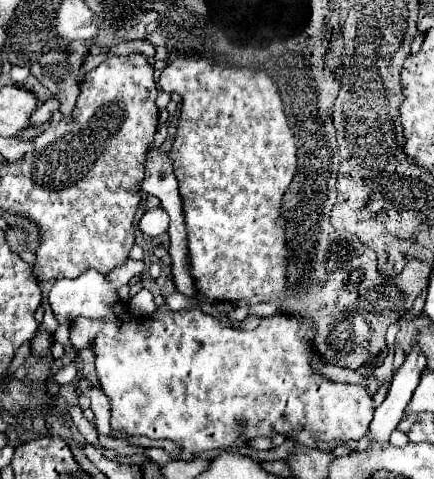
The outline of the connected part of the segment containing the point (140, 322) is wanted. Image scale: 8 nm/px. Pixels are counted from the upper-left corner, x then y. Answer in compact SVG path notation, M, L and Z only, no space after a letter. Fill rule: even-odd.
M89 269L87 273L79 275L77 279L57 279L51 287L49 293L49 305L58 321L64 321L64 318L71 322L76 316L91 317L91 319L103 319L103 331L99 331L97 339L93 341L93 349L95 349L95 369L97 369L97 377L101 383L103 393L111 399L111 427L117 431L125 431L129 435L143 435L149 439L171 439L175 441L185 453L203 453L203 451L211 451L211 449L233 449L235 441L239 437L245 439L245 447L249 447L249 443L255 437L273 437L273 435L285 435L287 439L299 441L301 445L309 447L309 449L331 449L335 445L347 443L347 441L357 441L361 439L367 429L369 423L373 419L373 397L369 395L367 389L359 387L359 385L349 385L349 383L333 383L327 377L323 377L321 373L317 373L313 369L313 337L315 337L315 323L313 319L307 319L303 315L295 315L295 313L277 313L277 315L269 315L269 317L261 317L261 323L257 329L253 331L241 331L241 329L231 329L227 325L223 325L219 319L205 315L199 309L181 309L181 311L171 311L169 307L159 307L153 315L149 317L135 317L129 311L125 311L124 305L119 299L118 293L114 287L107 283L107 279L95 271Z

